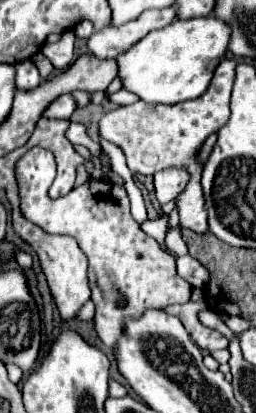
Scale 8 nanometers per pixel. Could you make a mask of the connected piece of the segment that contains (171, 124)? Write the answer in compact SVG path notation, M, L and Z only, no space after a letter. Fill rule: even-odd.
M222 59L218 69L214 71L214 77L210 81L210 87L204 95L188 101L180 101L176 105L152 105L136 101L126 107L118 107L110 113L106 113L100 119L100 137L106 141L112 141L118 145L126 159L128 167L134 175L152 175L154 171L168 169L168 167L182 167L188 171L190 181L184 189L184 193L176 199L176 209L180 215L180 227L192 229L194 233L206 233L206 205L204 205L204 193L200 187L200 175L202 175L202 163L198 161L198 153L208 139L208 135L216 133L220 127L226 125L230 117L230 93L232 83L236 75L238 63L234 59Z

